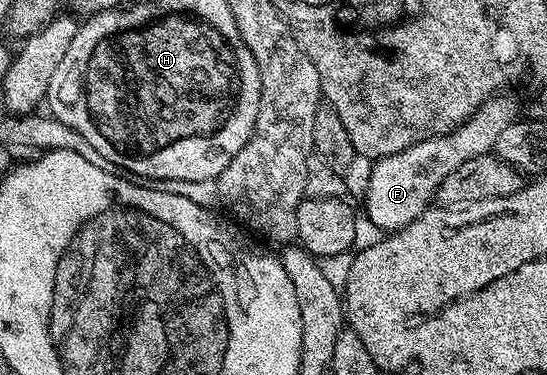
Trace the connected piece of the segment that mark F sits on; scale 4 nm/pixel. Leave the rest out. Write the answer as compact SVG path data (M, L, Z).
M500 93L485 101L465 122L444 135L421 141L401 153L378 160L371 171L369 189L365 192L367 211L365 217L379 227L380 232L399 231L409 225L432 206L437 189L453 169L473 161L473 157L494 152L497 137L517 118L515 103Z

